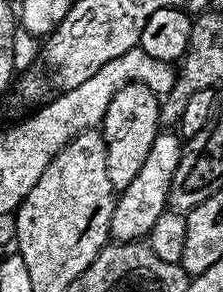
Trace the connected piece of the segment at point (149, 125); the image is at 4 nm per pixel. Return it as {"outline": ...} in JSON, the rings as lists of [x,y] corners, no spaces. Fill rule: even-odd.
{"outline":[[[128,82],[116,96],[112,96],[112,104],[108,104],[108,112],[104,112],[100,133],[106,142],[106,167],[108,180],[112,180],[115,191],[122,191],[132,184],[144,168],[144,160],[148,160],[148,152],[160,133],[160,98],[159,95],[140,84]]]}

